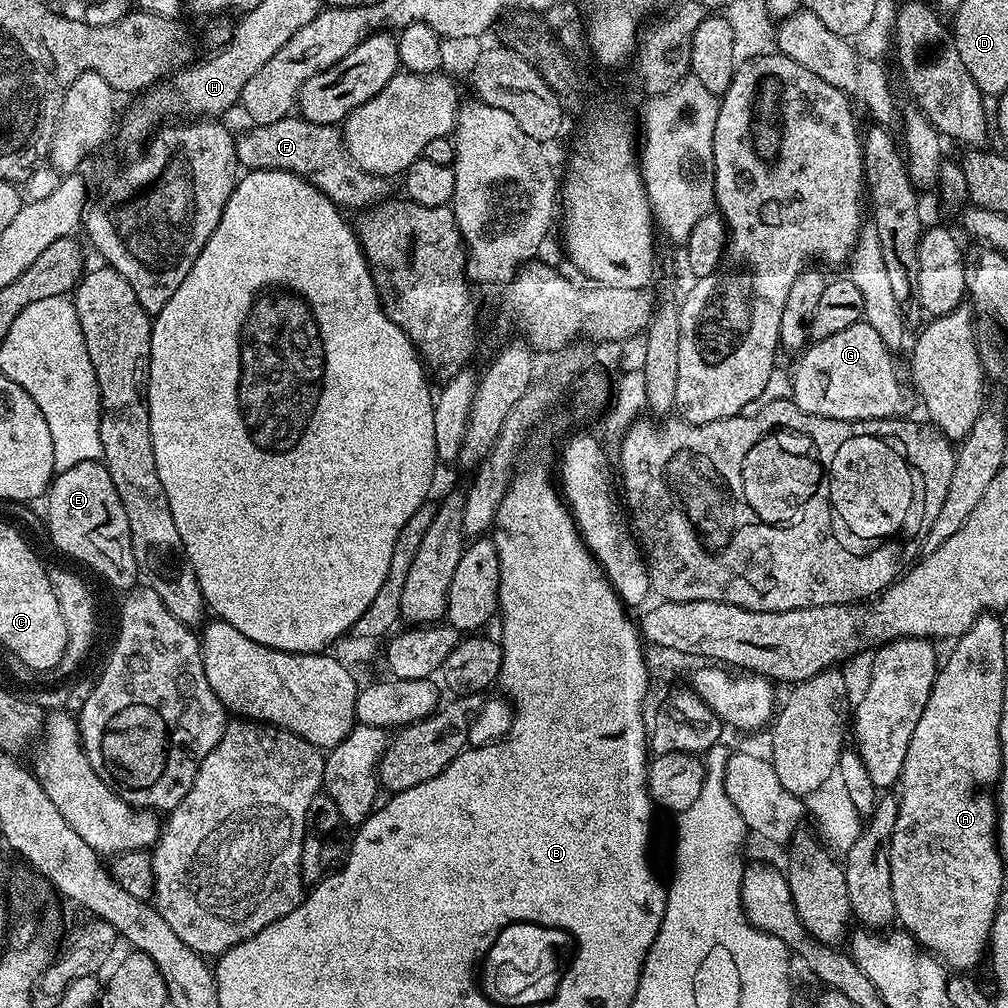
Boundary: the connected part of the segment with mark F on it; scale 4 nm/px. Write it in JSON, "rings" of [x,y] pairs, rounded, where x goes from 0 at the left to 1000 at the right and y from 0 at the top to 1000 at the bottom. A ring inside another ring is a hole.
{"rings":[[[287,113],[271,123],[255,123],[247,128],[247,131],[233,136],[234,157],[239,168],[291,171],[301,179],[307,179],[341,208],[360,208],[382,193],[382,180],[359,169],[345,156],[338,128],[334,124],[310,123],[297,114]]]}

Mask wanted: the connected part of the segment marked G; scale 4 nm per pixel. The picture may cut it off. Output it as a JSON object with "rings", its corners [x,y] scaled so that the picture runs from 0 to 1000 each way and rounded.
{"rings":[[[856,319],[839,323],[839,327],[823,331],[823,335],[811,337],[799,344],[791,356],[795,357],[791,359],[786,373],[786,397],[797,409],[828,417],[883,417],[900,414],[905,397],[907,401],[907,393],[902,382],[893,378],[893,369],[885,353],[886,350],[875,339],[875,335],[871,335],[871,327],[867,327],[867,323]]]}

